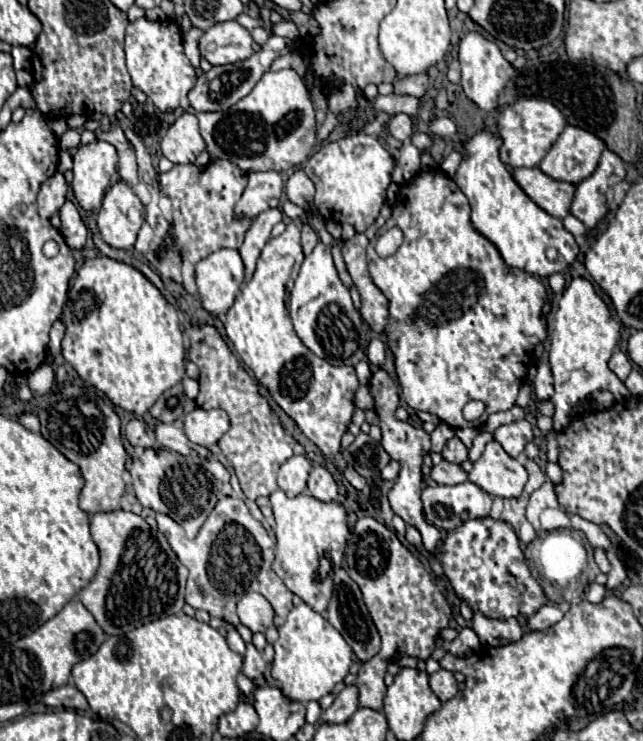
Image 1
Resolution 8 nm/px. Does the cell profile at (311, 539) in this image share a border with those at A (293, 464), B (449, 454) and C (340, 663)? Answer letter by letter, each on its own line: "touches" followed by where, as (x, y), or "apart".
A: touches (288, 496)
B: apart
C: touches (312, 608)

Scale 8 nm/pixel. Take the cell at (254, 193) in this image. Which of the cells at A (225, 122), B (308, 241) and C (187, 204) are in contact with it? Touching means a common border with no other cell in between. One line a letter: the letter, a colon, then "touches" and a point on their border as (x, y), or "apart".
A: touches (266, 170)
B: apart
C: touches (240, 198)

